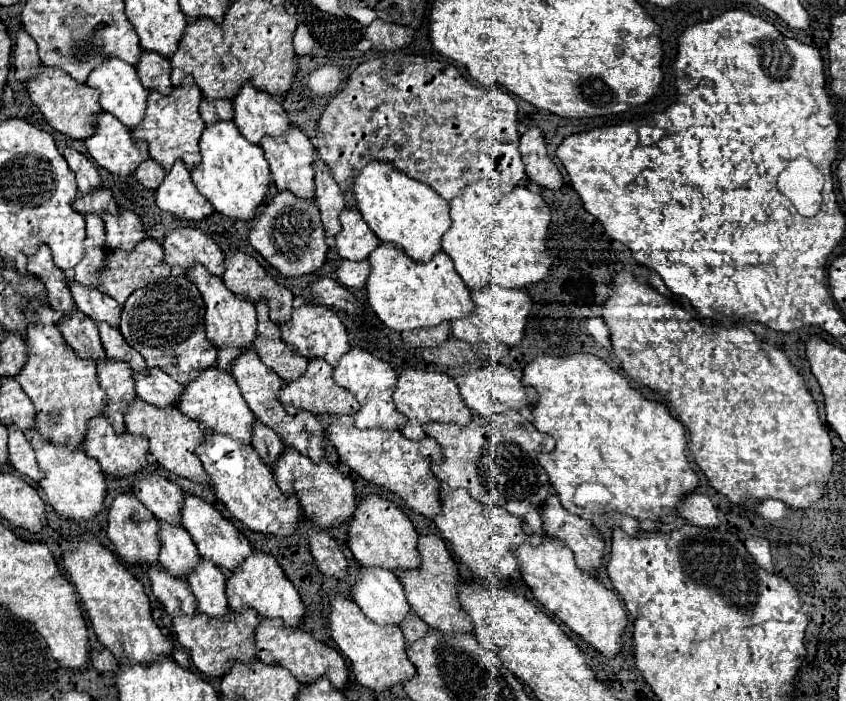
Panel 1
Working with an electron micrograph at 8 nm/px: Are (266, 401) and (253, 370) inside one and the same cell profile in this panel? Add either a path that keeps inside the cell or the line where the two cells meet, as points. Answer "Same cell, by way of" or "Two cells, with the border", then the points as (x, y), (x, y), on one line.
Same cell, by way of (267, 392), (258, 375)

